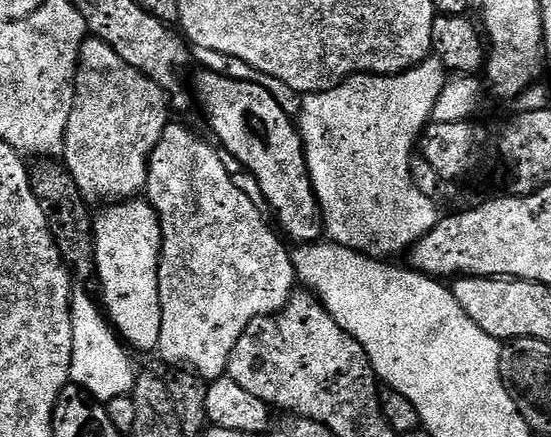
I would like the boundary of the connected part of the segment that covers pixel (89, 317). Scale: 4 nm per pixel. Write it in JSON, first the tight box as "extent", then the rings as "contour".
{"extent":[69,290,135,405],"contour":[[[74,290],[71,302],[73,305],[73,352],[69,366],[70,380],[101,405],[109,403],[112,399],[129,395],[135,382],[135,370],[133,371],[133,363],[129,360],[130,352],[111,330],[98,304],[95,301],[93,304],[87,292]]]}

